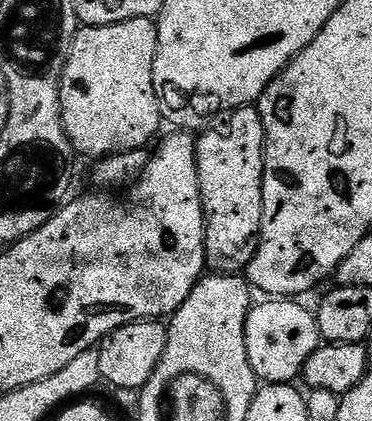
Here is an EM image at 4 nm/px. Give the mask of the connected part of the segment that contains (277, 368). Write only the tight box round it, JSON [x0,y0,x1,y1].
[245,299,321,385]

